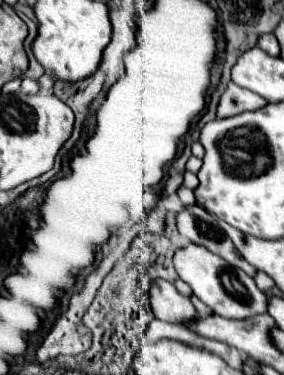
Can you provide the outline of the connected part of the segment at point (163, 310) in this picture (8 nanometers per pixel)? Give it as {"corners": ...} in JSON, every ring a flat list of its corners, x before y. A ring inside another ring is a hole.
{"corners":[[153,280,151,282,151,306,157,318,167,320,167,322,175,322,175,324,185,324,189,320,193,320,197,316,191,300,187,296,183,296,173,282,167,280]]}

